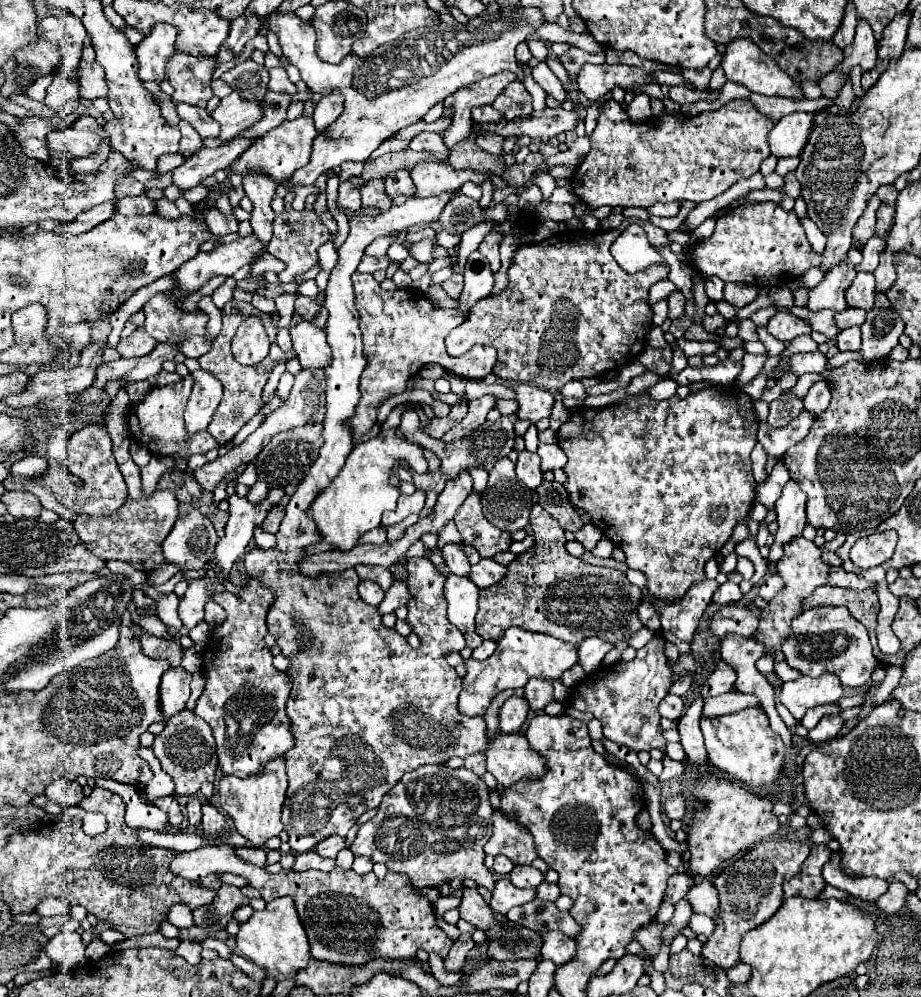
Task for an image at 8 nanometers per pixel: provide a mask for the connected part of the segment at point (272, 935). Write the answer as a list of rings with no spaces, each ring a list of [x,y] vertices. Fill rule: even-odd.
[[[290,897],[272,899],[262,911],[254,911],[252,917],[240,925],[240,931],[236,935],[236,945],[240,955],[254,961],[258,967],[266,971],[266,977],[276,981],[292,979],[300,969],[308,965],[310,959],[308,937],[294,909],[294,901]],[[280,961],[284,961],[284,973],[278,969]]]

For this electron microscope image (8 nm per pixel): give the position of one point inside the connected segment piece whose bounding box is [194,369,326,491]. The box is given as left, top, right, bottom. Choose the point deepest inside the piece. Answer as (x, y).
(306, 403)

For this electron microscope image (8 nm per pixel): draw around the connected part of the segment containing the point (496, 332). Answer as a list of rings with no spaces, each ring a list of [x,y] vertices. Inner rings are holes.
[[[626,218],[612,231],[558,231],[542,243],[520,245],[508,267],[508,285],[498,295],[478,301],[466,321],[452,329],[446,337],[446,349],[458,357],[476,343],[492,345],[498,351],[494,375],[504,381],[520,381],[546,391],[558,391],[566,381],[580,377],[598,377],[606,371],[632,363],[646,347],[652,329],[652,311],[648,307],[648,289],[652,283],[668,275],[668,267],[648,267],[636,275],[628,275],[610,255],[610,245],[631,224],[641,226],[652,245],[669,245],[667,233],[647,220]]]

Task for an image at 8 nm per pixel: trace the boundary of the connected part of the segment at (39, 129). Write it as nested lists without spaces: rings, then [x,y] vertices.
[[[79,106],[72,114],[65,119],[40,119],[40,117],[32,117],[32,119],[24,119],[24,125],[16,125],[12,127],[22,149],[26,151],[28,157],[38,159],[38,161],[49,162],[49,150],[45,149],[46,135],[54,129],[65,129],[73,124],[81,115],[87,114],[92,116],[98,124],[104,126],[106,121],[95,107]]]

